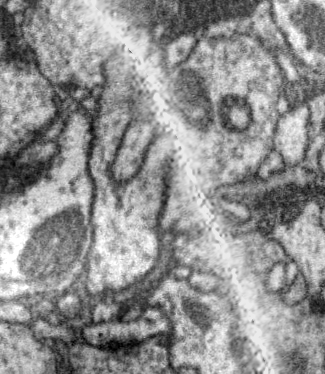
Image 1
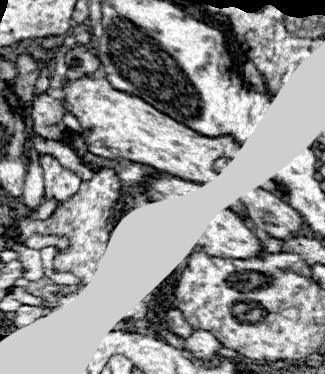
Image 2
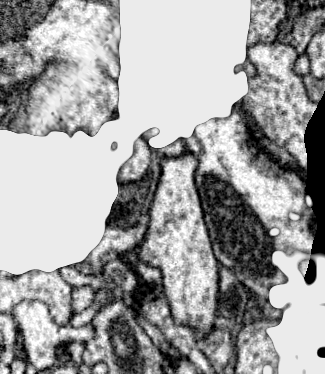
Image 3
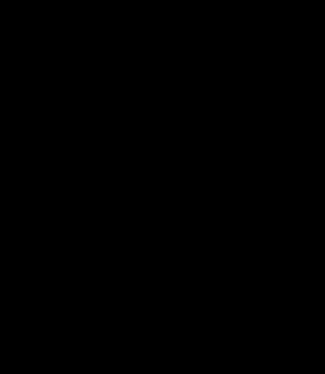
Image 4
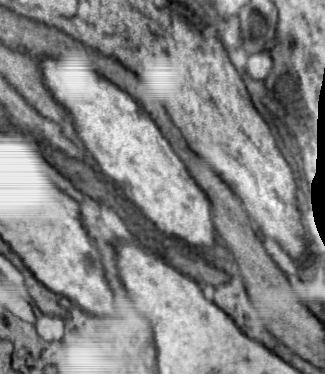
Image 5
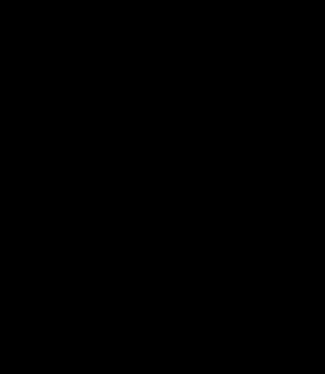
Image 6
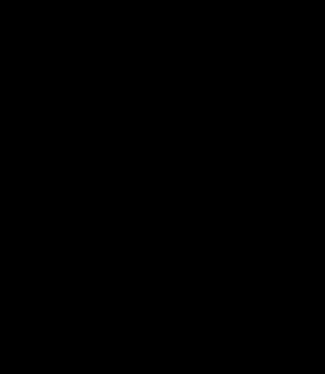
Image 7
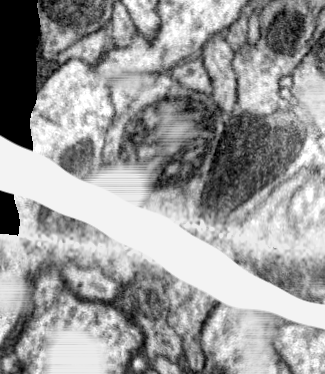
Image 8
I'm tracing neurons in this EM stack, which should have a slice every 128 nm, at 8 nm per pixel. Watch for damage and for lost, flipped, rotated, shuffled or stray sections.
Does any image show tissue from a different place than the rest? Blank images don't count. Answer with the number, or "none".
5

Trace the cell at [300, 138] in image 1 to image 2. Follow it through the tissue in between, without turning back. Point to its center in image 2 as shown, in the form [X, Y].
[203, 346]

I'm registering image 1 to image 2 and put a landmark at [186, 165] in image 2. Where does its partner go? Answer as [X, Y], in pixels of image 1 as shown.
[136, 198]

